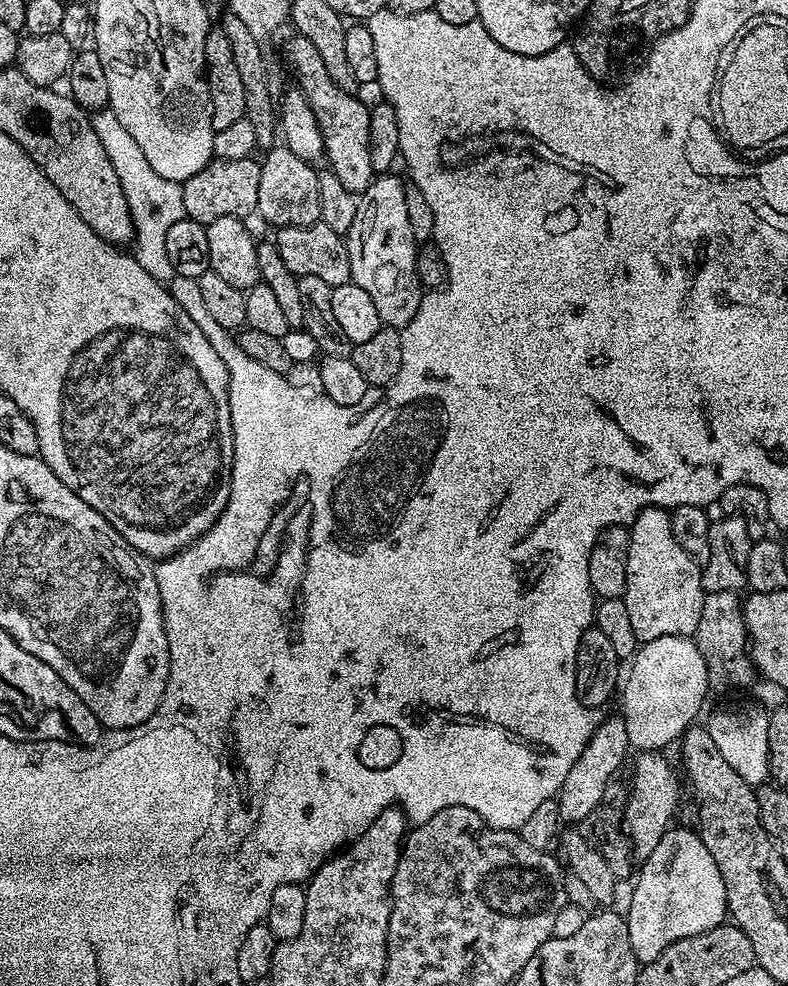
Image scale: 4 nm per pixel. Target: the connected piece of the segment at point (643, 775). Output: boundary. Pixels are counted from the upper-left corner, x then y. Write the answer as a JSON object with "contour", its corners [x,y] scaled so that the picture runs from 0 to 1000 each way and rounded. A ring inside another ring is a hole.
{"contour":[[[808,762],[806,764],[807,776],[802,779],[802,804],[798,805],[797,816],[792,819],[789,839],[799,857],[801,867],[812,874],[829,865],[843,844],[854,835],[853,827],[858,824],[860,811],[858,783],[843,766],[841,762]]]}

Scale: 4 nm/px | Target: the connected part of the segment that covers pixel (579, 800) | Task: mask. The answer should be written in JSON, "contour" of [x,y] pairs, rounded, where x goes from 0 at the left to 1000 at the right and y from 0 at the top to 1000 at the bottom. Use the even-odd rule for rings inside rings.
{"contour":[[[780,724],[773,730],[763,729],[756,735],[755,744],[746,749],[746,756],[739,761],[734,773],[721,779],[718,793],[713,793],[711,798],[708,812],[716,834],[741,831],[745,833],[753,827],[750,824],[765,813],[766,806],[772,803],[772,794],[775,793],[777,786],[791,777],[797,763],[799,767],[794,732],[789,725]]]}

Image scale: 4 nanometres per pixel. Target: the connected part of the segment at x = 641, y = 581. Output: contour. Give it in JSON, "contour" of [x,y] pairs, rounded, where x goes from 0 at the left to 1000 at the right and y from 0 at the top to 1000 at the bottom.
{"contour":[[[817,515],[808,521],[806,527],[799,532],[797,542],[797,561],[794,562],[794,598],[791,608],[794,613],[796,622],[799,623],[799,632],[803,636],[805,643],[812,651],[827,650],[832,647],[845,647],[846,645],[868,645],[877,646],[882,642],[886,635],[886,627],[891,627],[891,611],[895,606],[895,598],[891,594],[891,586],[888,581],[890,573],[882,572],[876,566],[876,562],[871,562],[871,558],[865,558],[865,554],[860,554],[860,549],[855,547],[855,538],[850,538],[850,522],[841,515]]]}

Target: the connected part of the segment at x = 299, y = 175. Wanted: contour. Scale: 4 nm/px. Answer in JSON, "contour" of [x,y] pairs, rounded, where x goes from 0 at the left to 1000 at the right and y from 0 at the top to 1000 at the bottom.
{"contour":[[[346,148],[329,163],[327,209],[325,215],[346,232],[363,229],[393,229],[406,226],[409,204],[404,201],[406,174],[396,171],[371,148]]]}

